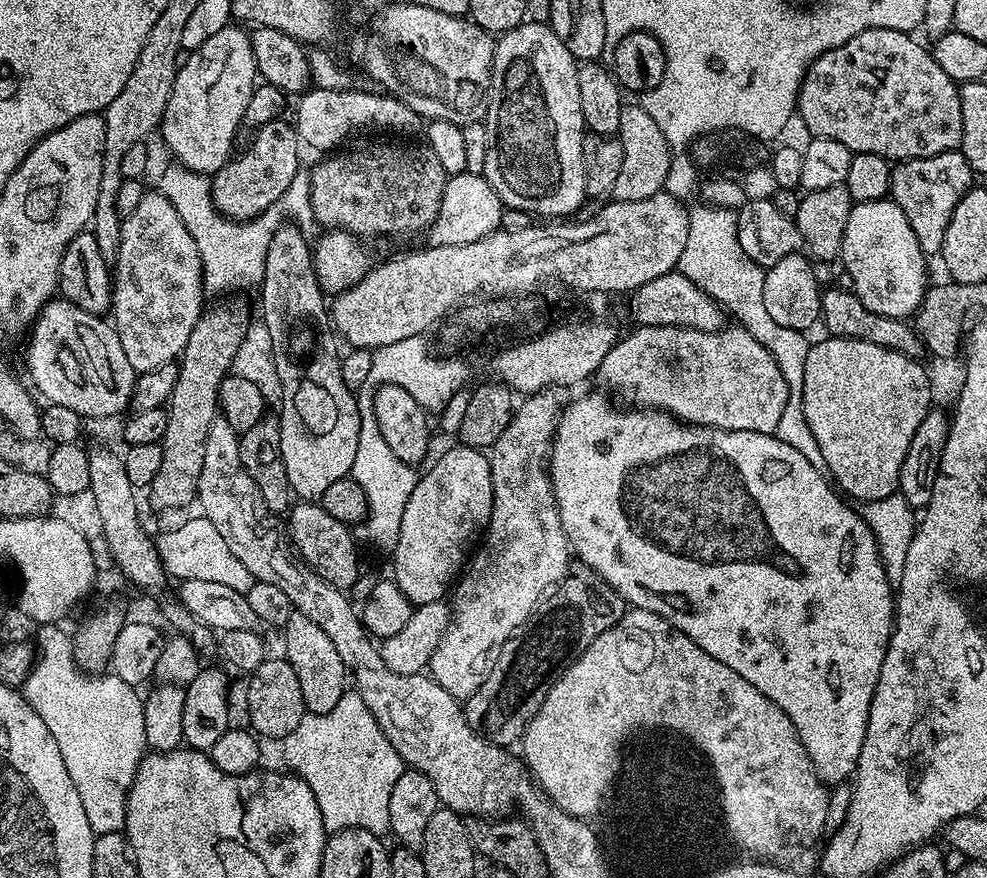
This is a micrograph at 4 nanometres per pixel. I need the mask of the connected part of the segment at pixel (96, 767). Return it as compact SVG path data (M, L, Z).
M52 623L35 629L36 664L26 678L22 695L38 718L46 722L46 730L54 734L93 833L101 836L118 832L124 826L128 791L146 755L144 700L122 678L85 673L75 662L73 637L60 628L59 623Z

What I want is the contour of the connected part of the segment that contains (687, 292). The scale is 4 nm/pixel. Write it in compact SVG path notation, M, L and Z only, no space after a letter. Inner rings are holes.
M673 270L654 278L654 282L646 282L638 286L627 297L628 316L633 325L641 328L661 328L674 326L675 328L689 328L703 332L718 332L726 324L726 313L718 301L710 298L690 278L686 278L678 270Z

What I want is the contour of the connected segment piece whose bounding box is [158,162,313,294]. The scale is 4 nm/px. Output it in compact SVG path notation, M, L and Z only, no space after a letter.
M172 162L160 176L158 191L170 198L174 210L178 210L178 218L186 222L186 230L190 230L190 238L194 238L194 246L198 246L198 254L204 267L205 293L232 292L235 288L248 288L259 285L264 278L264 263L270 250L270 242L281 224L289 218L293 221L313 219L312 215L312 182L307 167L300 167L294 174L294 182L282 194L274 206L270 206L255 220L237 222L223 216L212 201L212 182L205 173L195 172L181 164Z

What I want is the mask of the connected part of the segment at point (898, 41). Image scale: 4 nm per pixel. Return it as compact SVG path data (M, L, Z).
M871 28L854 38L850 38L850 42L846 42L829 52L822 53L808 68L808 73L804 75L804 81L800 84L800 91L796 94L798 120L800 116L801 122L812 131L811 135L813 137L821 136L822 138L830 138L834 142L842 142L842 146L846 146L854 154L865 152L866 154L885 156L889 162L921 160L922 158L937 156L943 152L957 151L964 133L960 90L957 81L951 80L946 74L946 70L942 70L942 66L938 66L938 62L933 58L931 51L927 47L923 48L918 41L911 40L912 38L907 32L886 30L885 28Z

